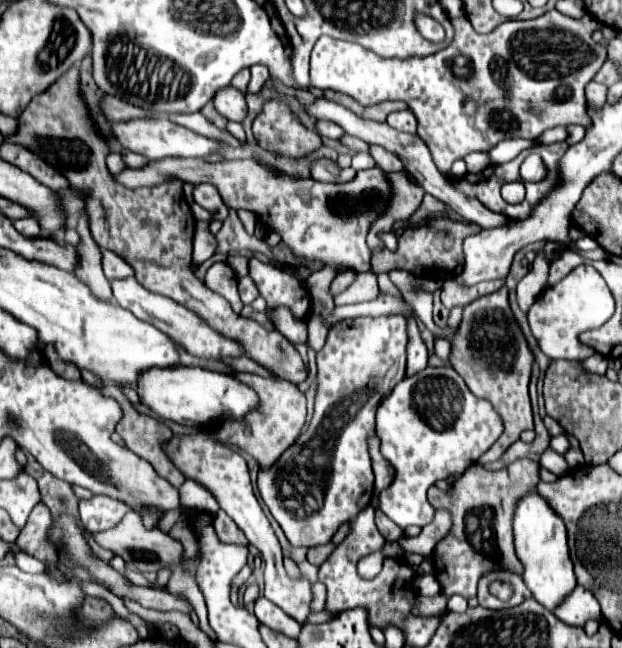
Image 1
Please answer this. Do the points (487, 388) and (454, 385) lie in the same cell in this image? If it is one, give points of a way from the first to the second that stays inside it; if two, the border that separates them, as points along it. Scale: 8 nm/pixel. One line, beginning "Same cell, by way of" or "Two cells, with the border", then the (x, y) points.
Two cells, with the border (449, 363), (461, 375), (471, 393), (479, 399), (488, 401), (499, 414), (500, 420), (503, 420), (503, 434), (478, 460), (479, 463)

